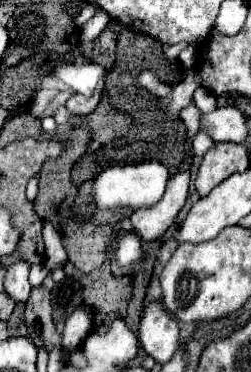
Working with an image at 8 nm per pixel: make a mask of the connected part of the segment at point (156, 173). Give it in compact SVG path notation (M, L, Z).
M157 160L109 168L103 174L99 174L99 178L95 180L95 188L93 188L95 206L97 206L97 210L117 208L117 206L131 206L133 210L137 210L141 206L153 206L153 204L157 204L157 200L161 200L167 178L169 178L167 166Z

